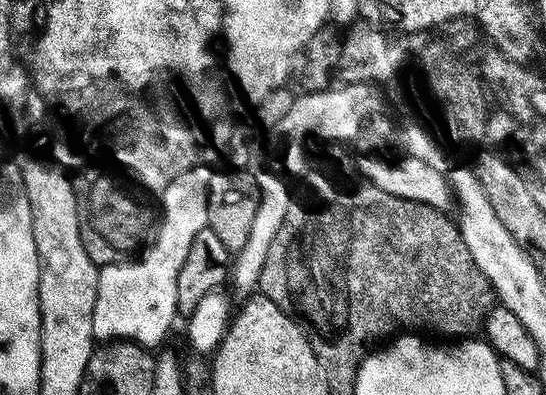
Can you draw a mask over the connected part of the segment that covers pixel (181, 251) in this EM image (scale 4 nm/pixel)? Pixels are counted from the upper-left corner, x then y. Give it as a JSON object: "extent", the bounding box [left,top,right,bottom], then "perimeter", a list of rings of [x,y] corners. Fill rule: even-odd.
{"extent":[92,165,214,351],"perimeter":[[[197,165],[164,189],[160,197],[160,234],[155,234],[152,242],[143,250],[145,253],[141,261],[132,261],[129,265],[109,263],[99,270],[92,331],[97,342],[132,342],[152,351],[155,350],[155,345],[160,345],[167,339],[172,324],[178,321],[178,271],[182,271],[182,263],[186,263],[190,243],[194,243],[198,234],[205,232],[208,223],[208,187],[214,171],[206,165]]]}

